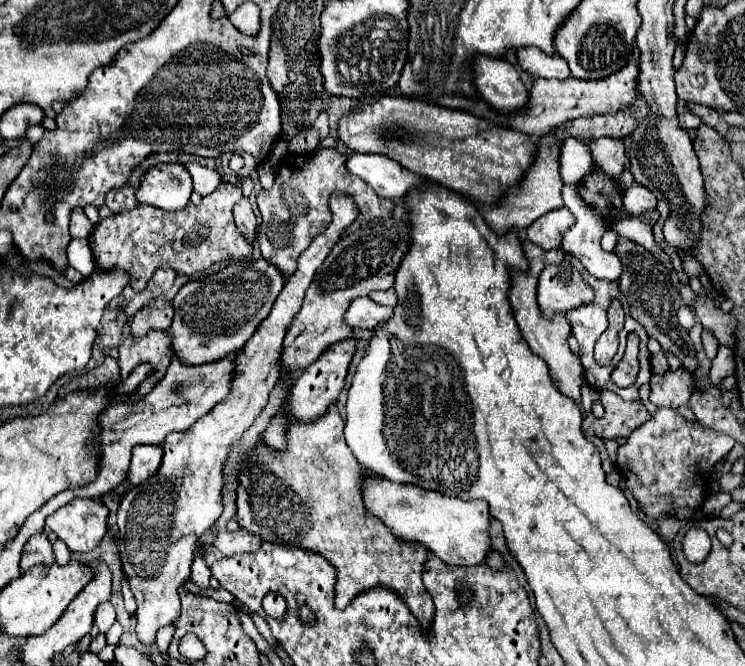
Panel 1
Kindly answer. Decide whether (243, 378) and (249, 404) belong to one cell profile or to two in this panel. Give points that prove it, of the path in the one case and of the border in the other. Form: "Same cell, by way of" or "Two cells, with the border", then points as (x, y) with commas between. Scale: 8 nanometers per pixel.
Same cell, by way of (253, 403)

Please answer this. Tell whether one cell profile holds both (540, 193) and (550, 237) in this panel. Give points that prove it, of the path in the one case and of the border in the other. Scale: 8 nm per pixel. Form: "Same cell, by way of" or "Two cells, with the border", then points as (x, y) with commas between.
Two cells, with the border (523, 232), (525, 228), (528, 228), (542, 215), (546, 215), (546, 213), (554, 209), (560, 209), (563, 206)

